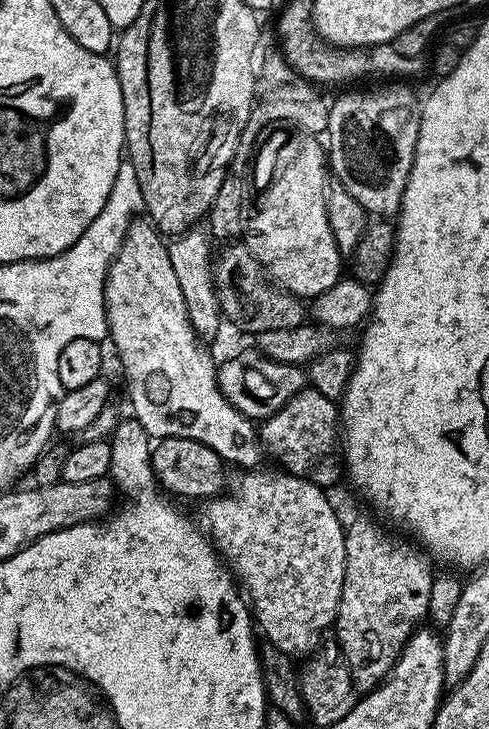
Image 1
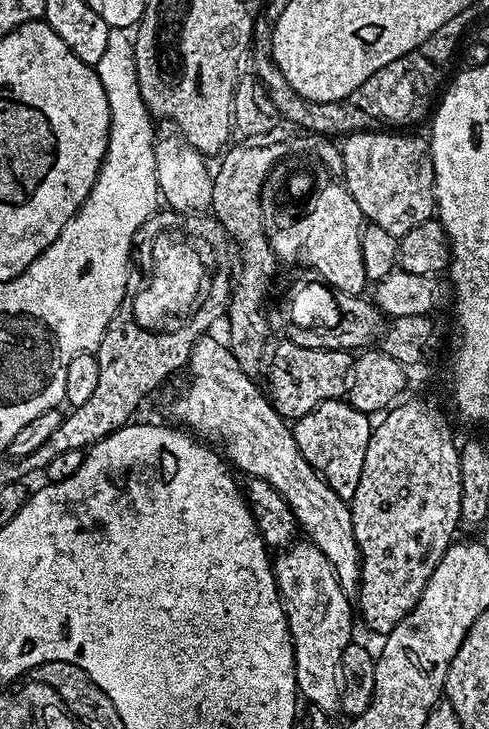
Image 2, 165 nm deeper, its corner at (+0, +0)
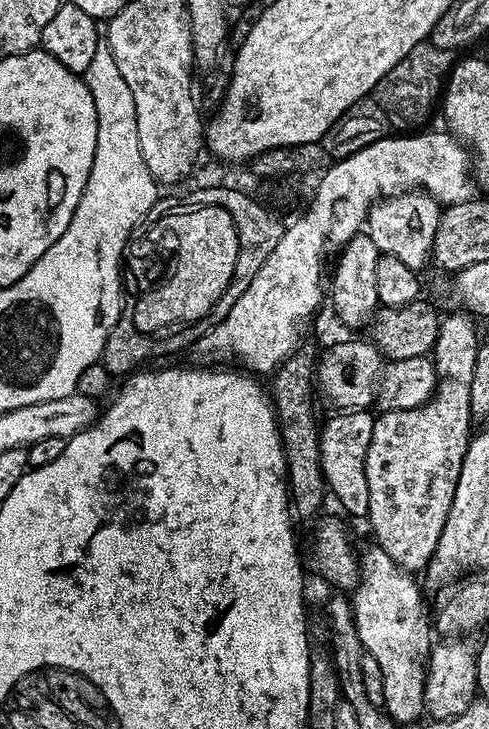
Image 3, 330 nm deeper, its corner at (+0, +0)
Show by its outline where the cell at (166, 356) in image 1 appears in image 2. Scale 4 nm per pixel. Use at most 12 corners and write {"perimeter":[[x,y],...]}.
{"perimeter":[[212,334],[173,421],[270,482],[355,597],[349,501],[302,458],[289,421]]}

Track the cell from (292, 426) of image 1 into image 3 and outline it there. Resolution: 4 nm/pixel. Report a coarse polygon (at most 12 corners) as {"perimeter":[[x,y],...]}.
{"perimeter":[[368,410],[323,421],[327,491],[352,516],[367,517]]}

